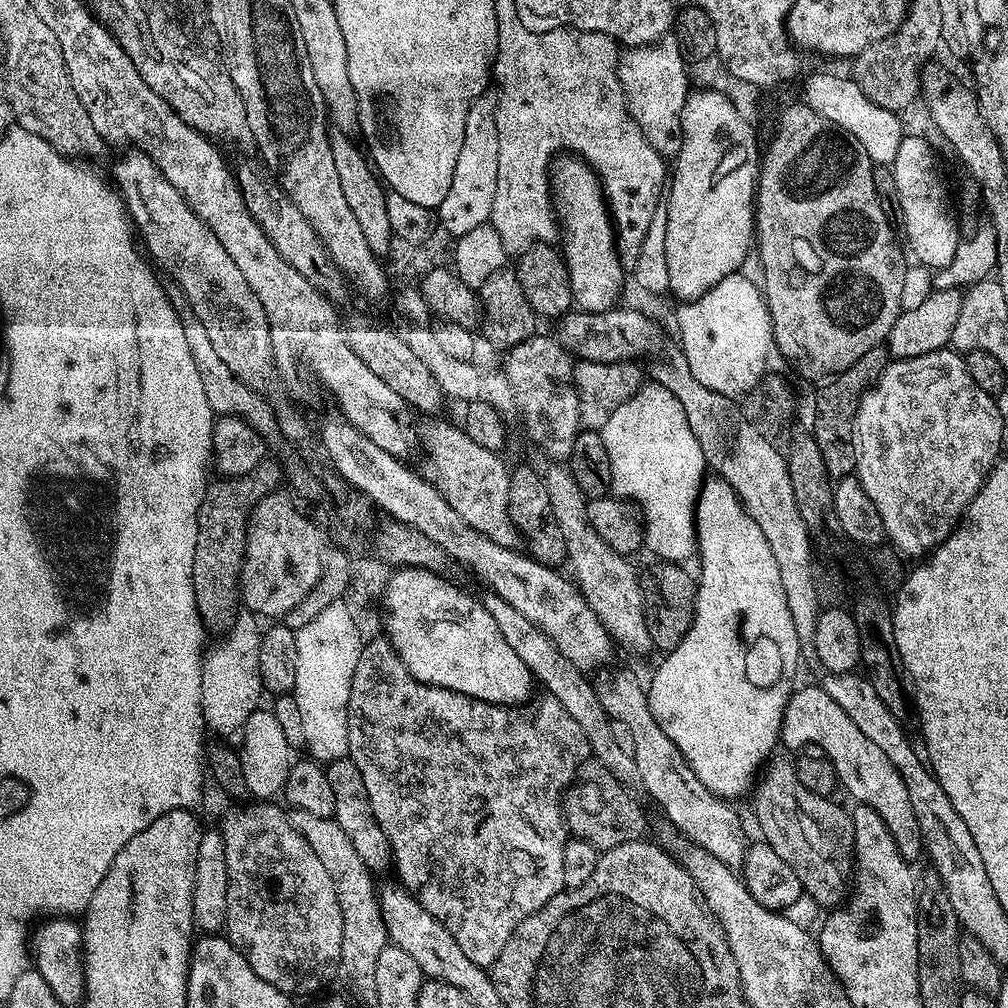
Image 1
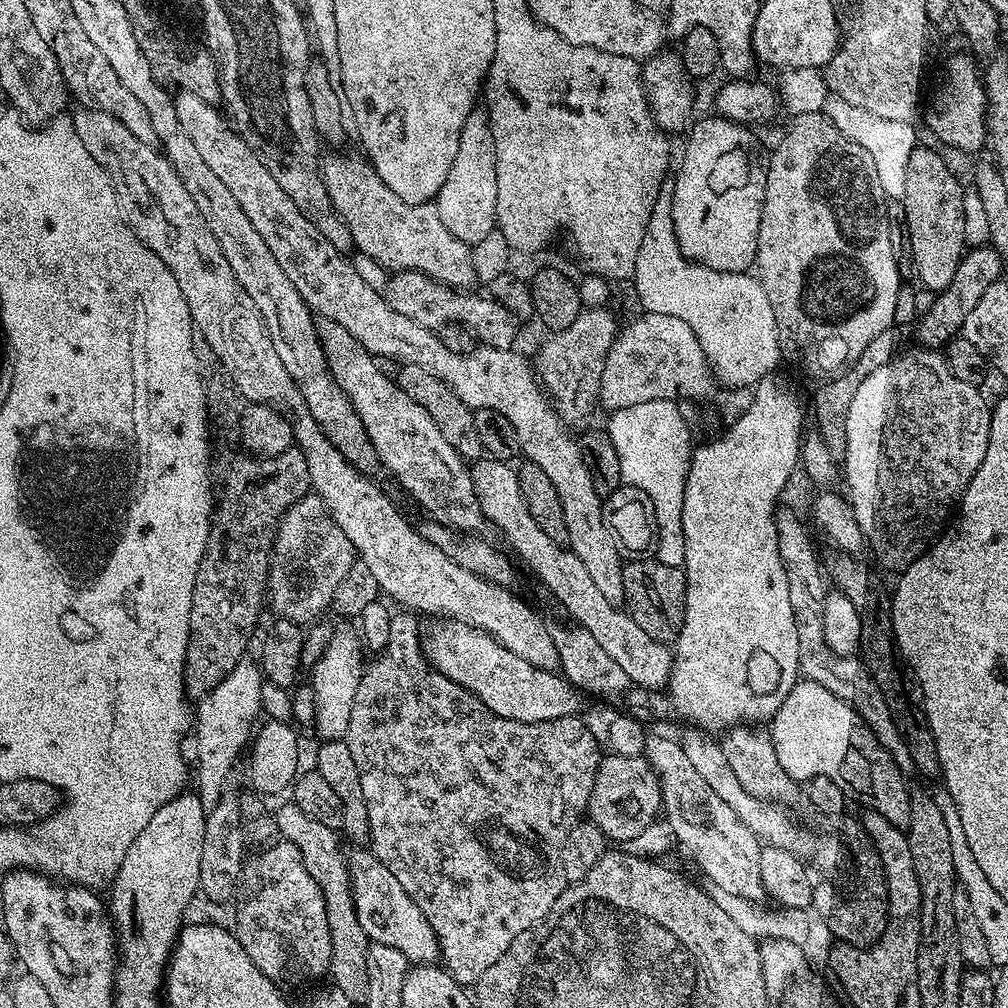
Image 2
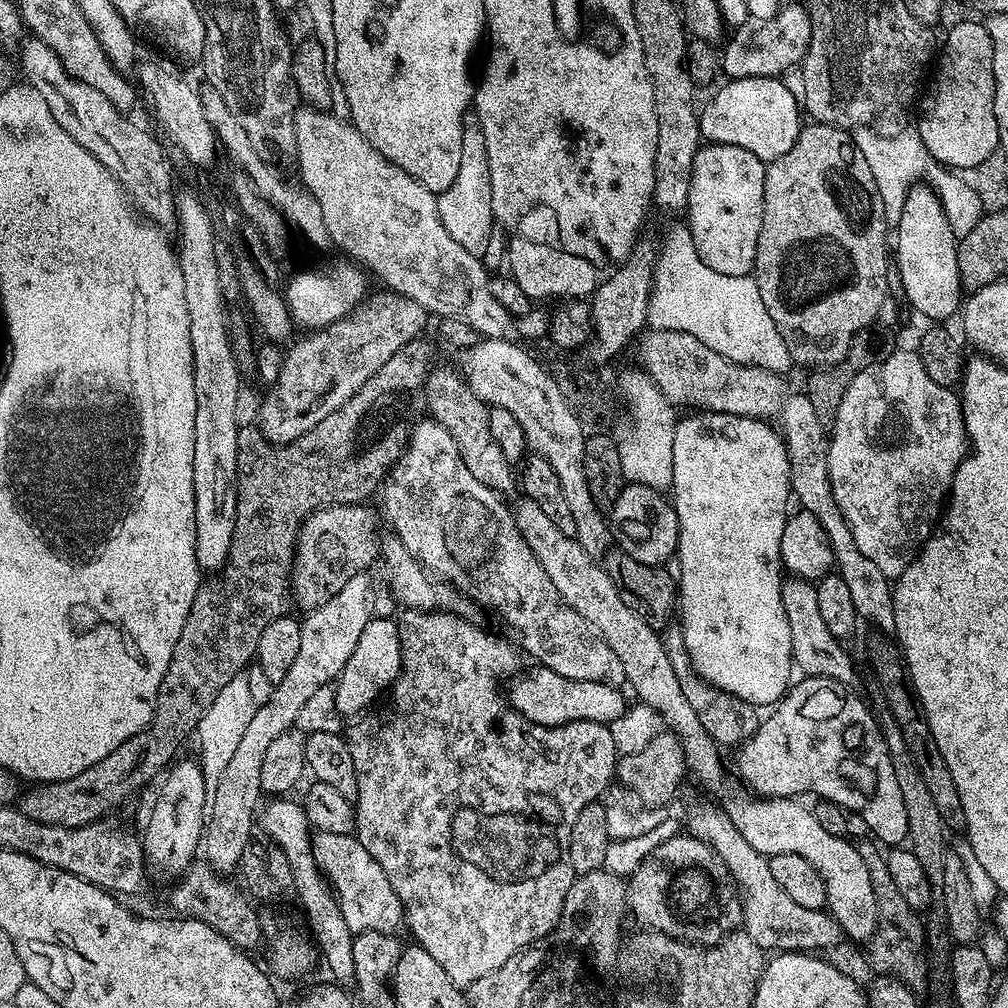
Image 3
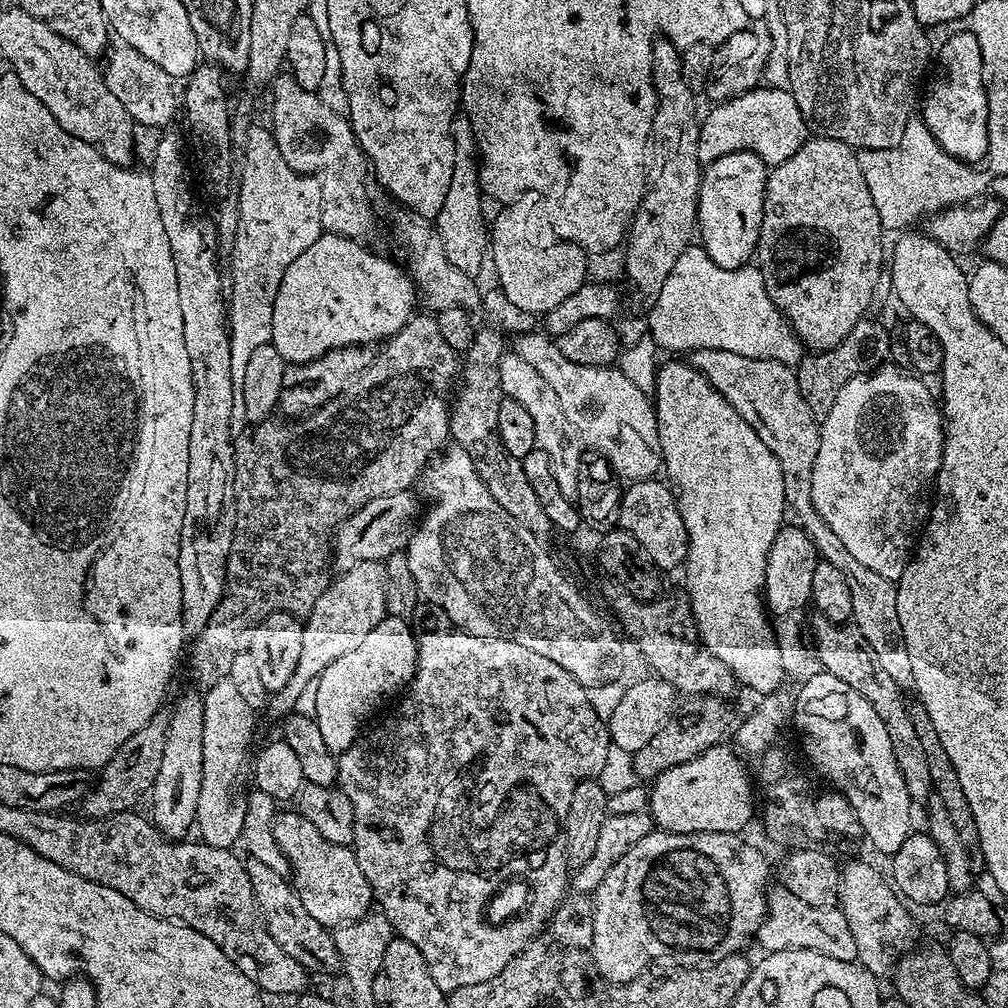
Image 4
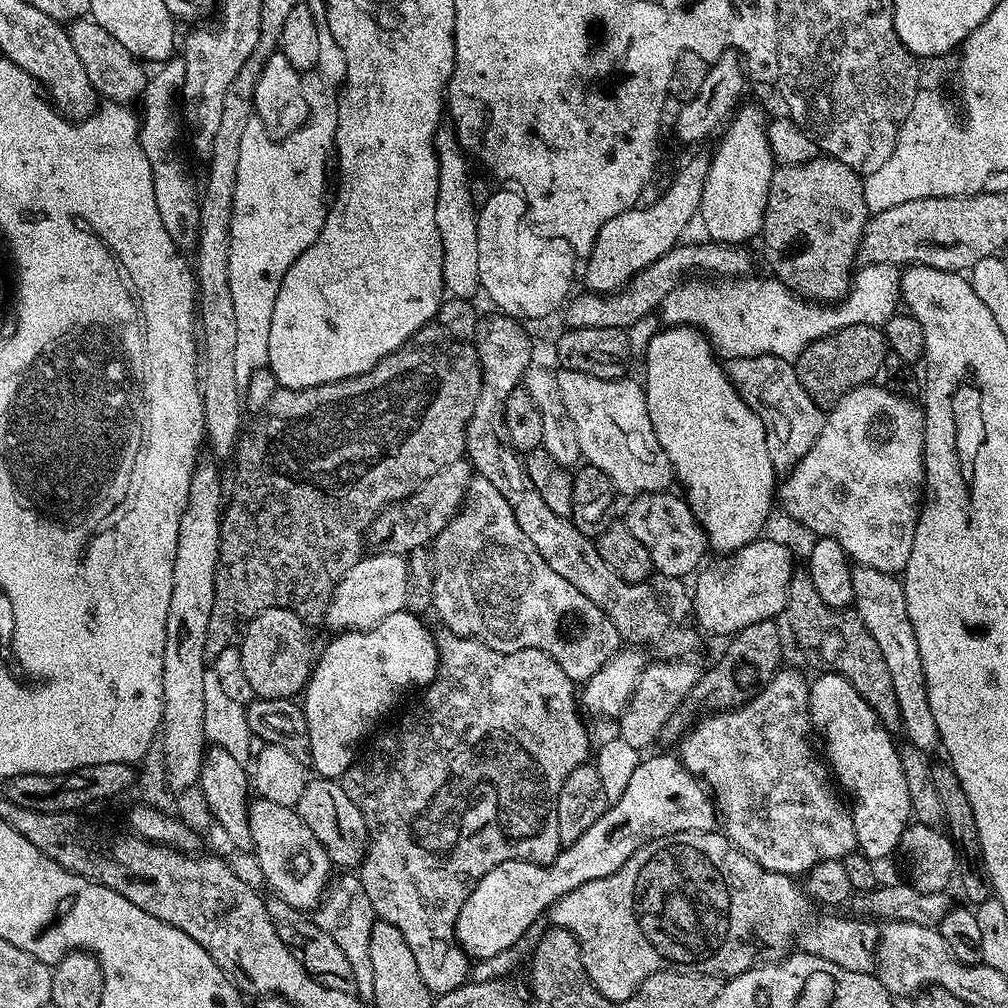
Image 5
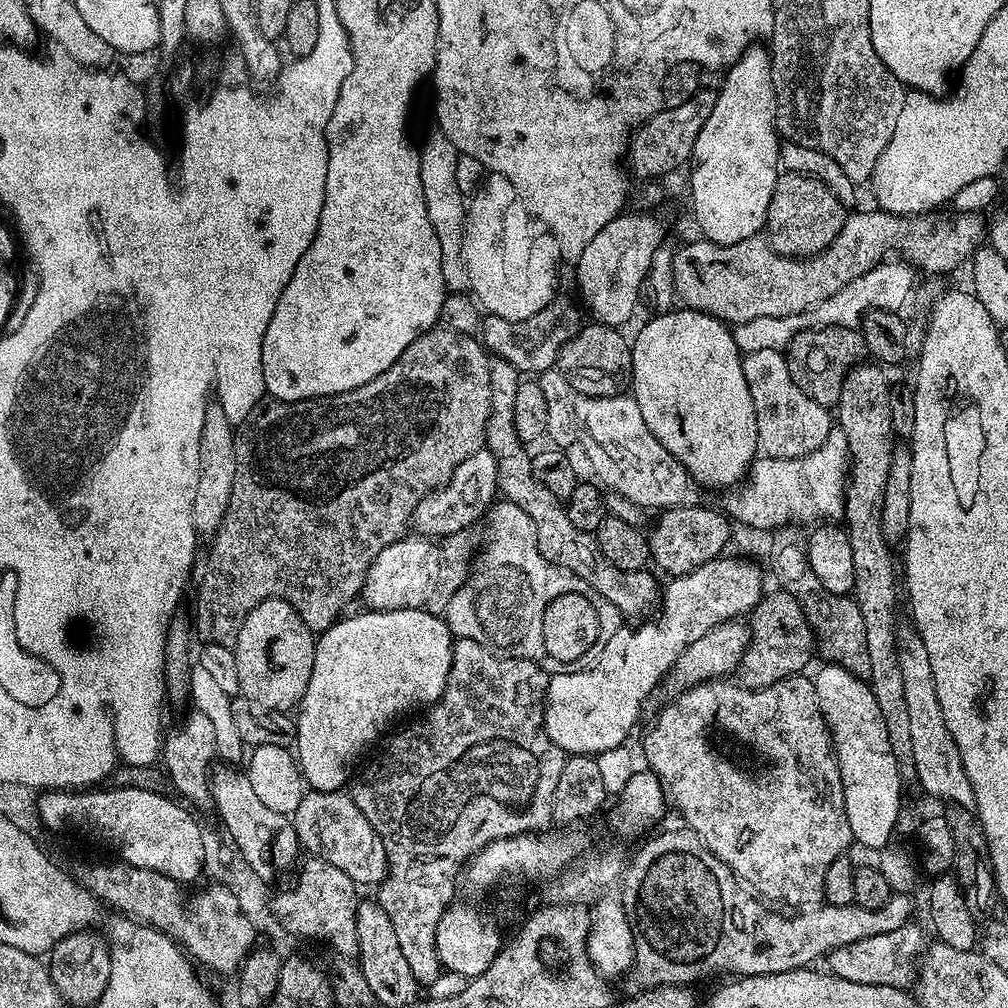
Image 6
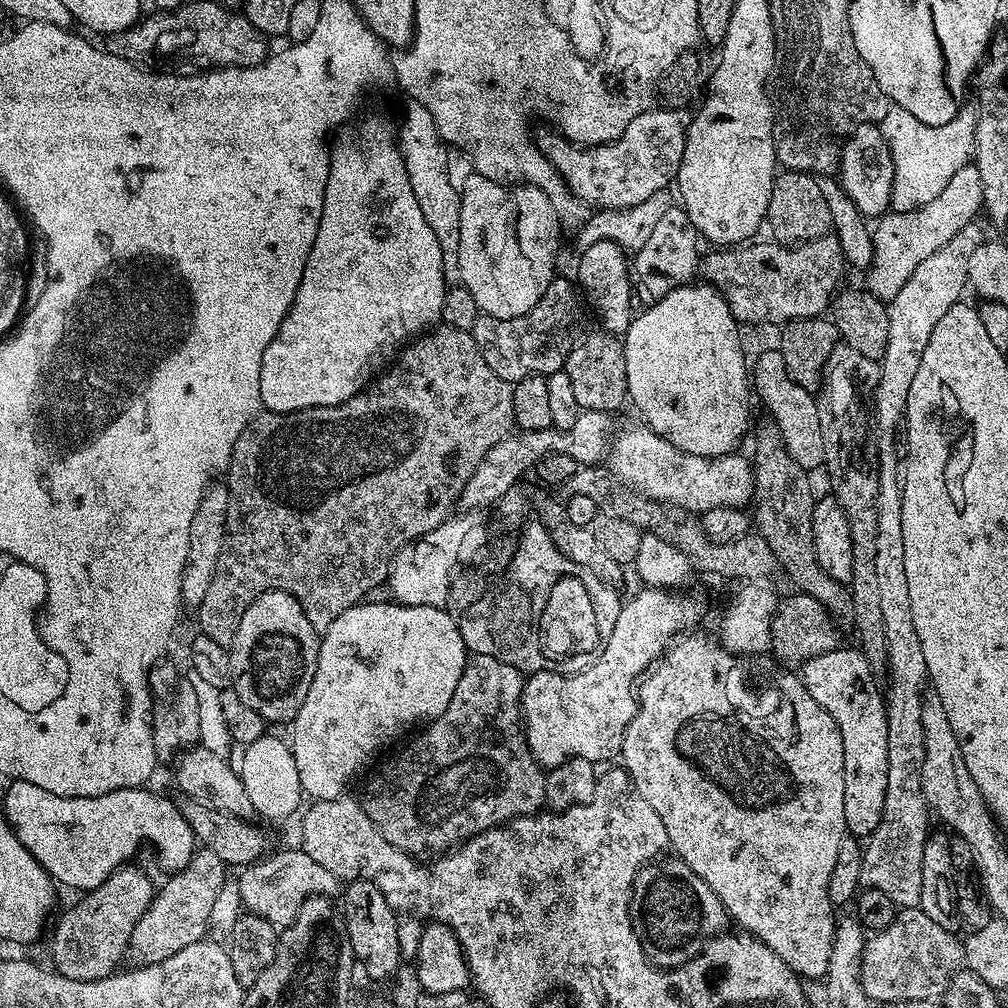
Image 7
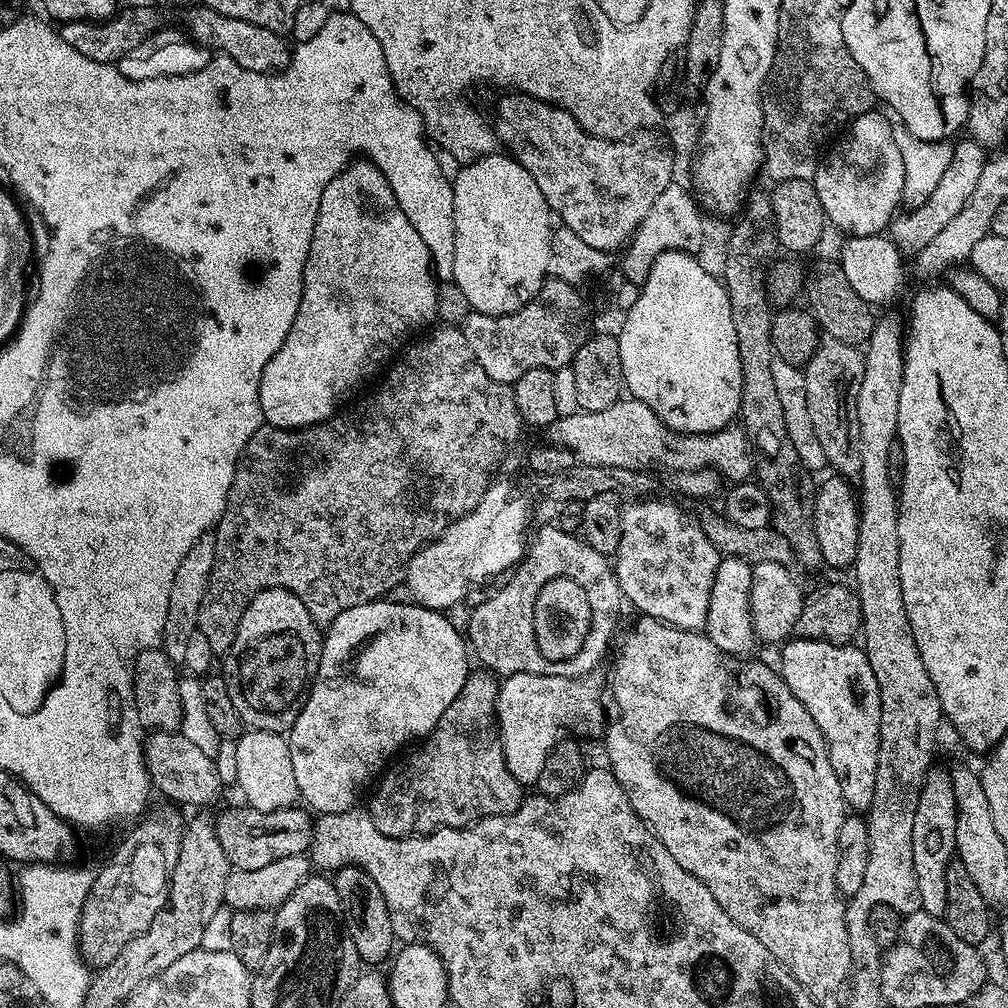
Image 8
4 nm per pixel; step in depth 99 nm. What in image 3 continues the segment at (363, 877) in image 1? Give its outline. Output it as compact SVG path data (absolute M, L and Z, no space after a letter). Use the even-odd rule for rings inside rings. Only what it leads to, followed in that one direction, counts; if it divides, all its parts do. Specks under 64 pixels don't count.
M272 798L264 808L264 832L271 843L279 846L286 856L288 863L288 875L290 888L296 891L304 912L308 915L308 924L312 927L311 935L318 949L319 955L328 963L332 971L331 979L341 985L348 986L356 979L354 974L354 946L352 937L354 933L346 926L346 920L342 918L342 912L338 906L335 895L326 887L320 874L320 867L312 853L312 832L303 807L296 804L292 798Z

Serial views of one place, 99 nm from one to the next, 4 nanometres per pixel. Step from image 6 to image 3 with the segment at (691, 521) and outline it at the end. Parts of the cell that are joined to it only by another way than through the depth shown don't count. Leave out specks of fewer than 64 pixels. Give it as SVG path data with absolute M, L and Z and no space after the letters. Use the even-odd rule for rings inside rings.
M625 483L623 490L618 494L618 498L612 503L610 509L610 531L615 547L623 555L634 558L643 564L664 566L669 563L668 559L673 559L676 556L680 527L678 526L675 507L673 507L669 497L663 491L651 488L650 486Z

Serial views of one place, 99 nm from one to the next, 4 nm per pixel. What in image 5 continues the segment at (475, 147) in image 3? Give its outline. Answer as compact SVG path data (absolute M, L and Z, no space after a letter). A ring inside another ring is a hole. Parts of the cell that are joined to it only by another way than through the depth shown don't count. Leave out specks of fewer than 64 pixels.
M441 126L436 132L438 158L438 202L434 206L434 222L442 238L442 278L449 297L475 301L482 289L478 278L478 226L477 201L472 201L472 188L468 185L469 157L458 142L450 126Z

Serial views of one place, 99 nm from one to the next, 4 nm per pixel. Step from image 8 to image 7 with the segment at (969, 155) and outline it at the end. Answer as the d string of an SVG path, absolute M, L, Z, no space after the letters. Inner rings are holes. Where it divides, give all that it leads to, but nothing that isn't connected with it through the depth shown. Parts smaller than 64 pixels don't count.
M969 162L946 182L942 194L934 202L926 202L913 212L887 211L875 221L872 233L872 262L866 269L867 291L880 300L889 302L895 298L902 286L911 278L914 270L923 261L946 246L954 234L958 234L967 223L981 215L984 206L982 174L978 174L975 163Z

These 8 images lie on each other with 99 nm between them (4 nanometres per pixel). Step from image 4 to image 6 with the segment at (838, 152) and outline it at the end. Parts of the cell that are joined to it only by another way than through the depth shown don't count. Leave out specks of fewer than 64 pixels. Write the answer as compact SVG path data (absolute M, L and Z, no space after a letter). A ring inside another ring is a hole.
M784 172L776 180L774 194L770 198L770 210L768 211L768 222L766 225L766 239L768 245L775 252L783 256L794 256L803 258L805 256L816 256L838 238L846 219L846 205L832 193L820 180L809 176L800 176L797 172Z

